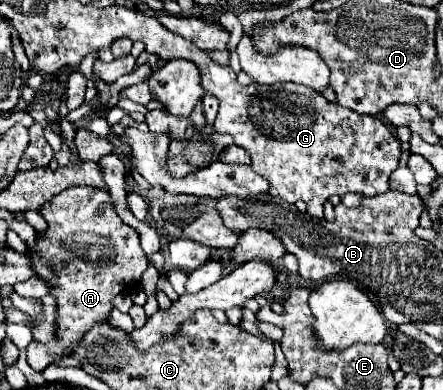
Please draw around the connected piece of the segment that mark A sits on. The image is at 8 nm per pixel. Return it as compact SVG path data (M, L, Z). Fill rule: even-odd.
M65 189L53 197L53 201L47 201L39 213L47 221L47 229L37 233L35 255L37 259L49 261L57 275L55 285L47 283L49 295L53 295L57 303L57 329L53 341L29 343L27 363L35 371L43 371L61 357L71 357L93 325L109 323L113 299L139 283L141 275L149 267L137 231L119 219L105 189Z

